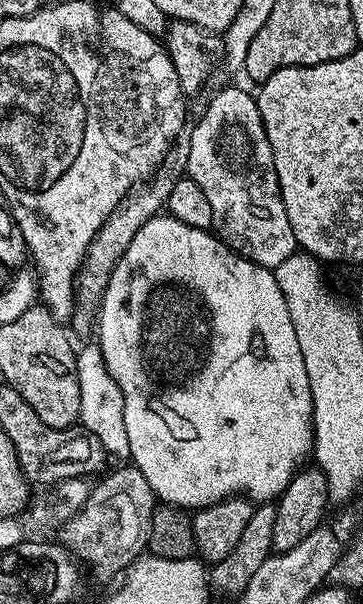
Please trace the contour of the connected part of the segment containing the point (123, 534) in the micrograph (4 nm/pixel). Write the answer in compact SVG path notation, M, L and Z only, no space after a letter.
M128 466L110 472L102 477L104 480L100 484L92 487L82 510L61 528L62 543L84 565L92 564L99 568L103 576L122 573L148 551L149 526L153 522L153 510L157 507L157 498L139 468Z

